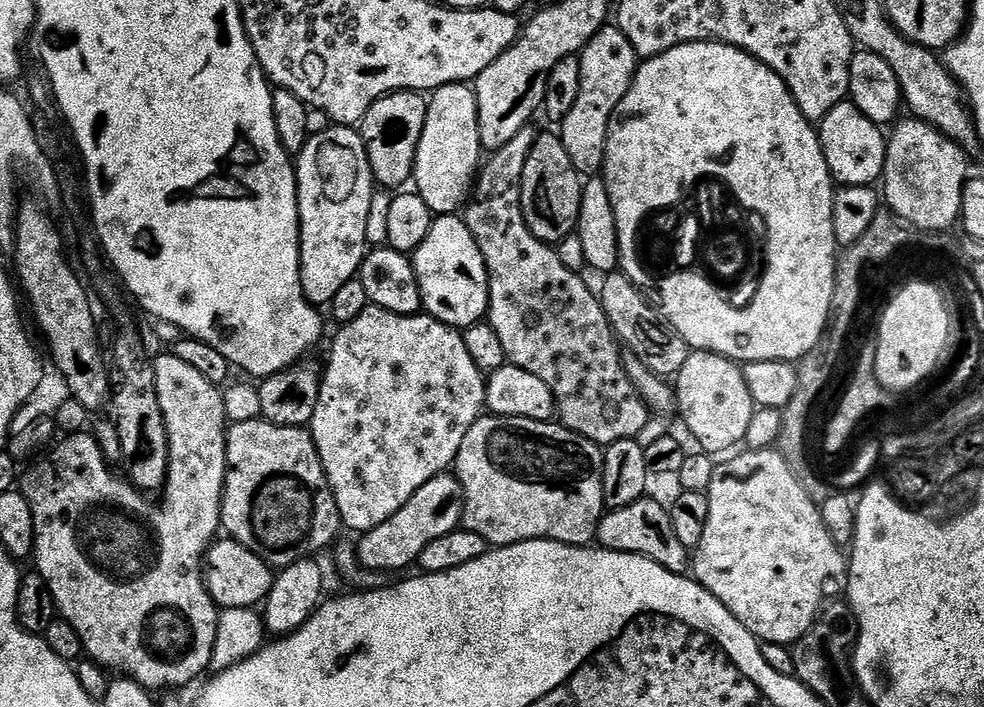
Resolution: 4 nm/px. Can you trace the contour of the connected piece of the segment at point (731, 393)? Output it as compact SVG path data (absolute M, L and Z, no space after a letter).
M689 351L682 370L674 377L674 408L680 411L685 430L700 443L699 451L717 454L739 449L754 411L743 367L713 352Z

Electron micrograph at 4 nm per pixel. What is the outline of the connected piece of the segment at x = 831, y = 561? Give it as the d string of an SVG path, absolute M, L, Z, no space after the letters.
M775 447L744 450L736 455L728 458L733 460L716 465L714 482L710 482L706 493L710 518L706 518L706 531L694 549L690 568L694 579L710 590L757 640L791 646L811 630L821 615L824 600L839 592L841 595L847 589L848 560L845 553L844 556L840 553L843 552L841 545L830 538L830 530L826 530L826 522L822 522L820 505L812 501L799 475L785 462L779 450Z

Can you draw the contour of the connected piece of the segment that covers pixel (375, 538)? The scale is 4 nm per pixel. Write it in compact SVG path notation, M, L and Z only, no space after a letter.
M445 474L430 478L394 518L386 518L382 526L374 526L374 530L363 533L358 541L359 563L371 572L388 572L397 574L419 561L422 550L442 538L446 534L456 531L461 527L464 519L464 491L460 480L455 474Z

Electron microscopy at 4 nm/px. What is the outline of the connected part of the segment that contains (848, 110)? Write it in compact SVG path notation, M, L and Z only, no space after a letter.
M845 102L834 106L834 110L830 110L830 114L826 114L826 118L819 121L818 135L826 166L837 185L872 186L883 177L888 153L885 129L870 122L870 118L866 118L866 114L862 114L856 104Z

